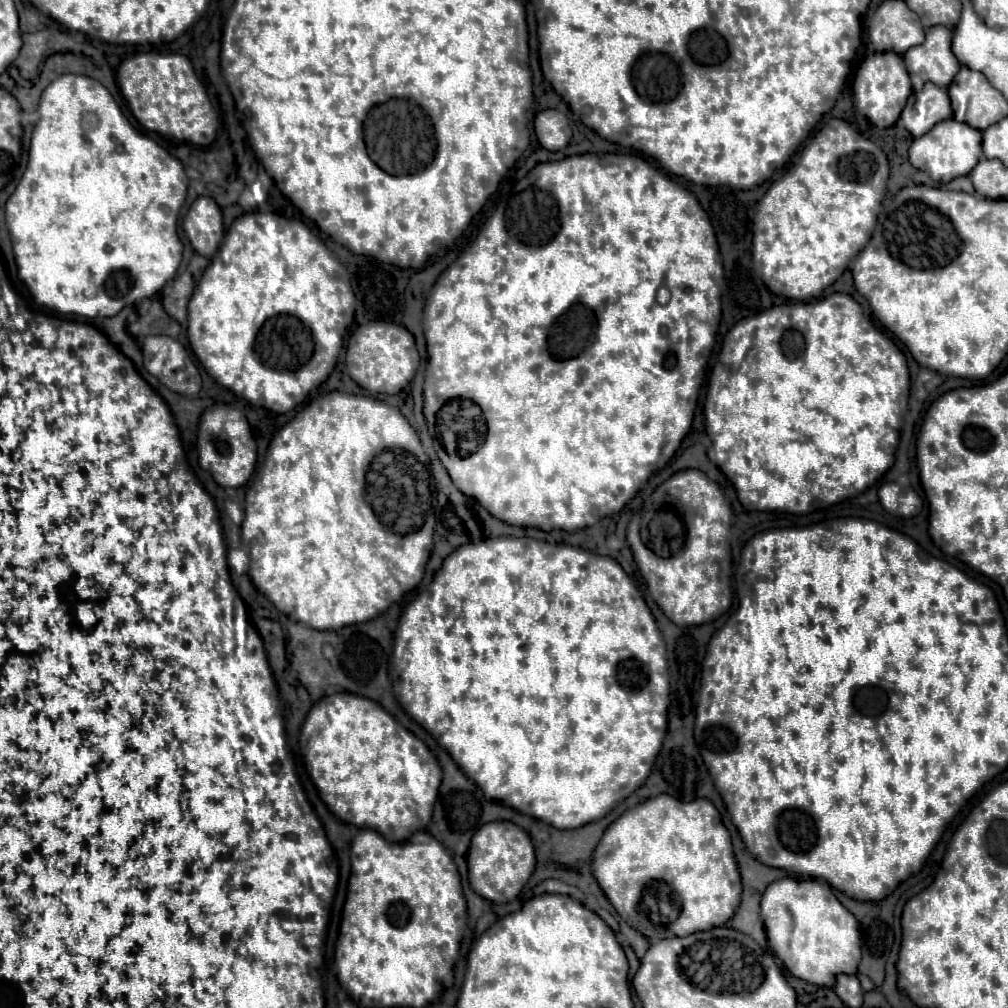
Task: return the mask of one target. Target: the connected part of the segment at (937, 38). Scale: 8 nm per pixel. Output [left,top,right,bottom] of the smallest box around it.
[903,26,959,92]

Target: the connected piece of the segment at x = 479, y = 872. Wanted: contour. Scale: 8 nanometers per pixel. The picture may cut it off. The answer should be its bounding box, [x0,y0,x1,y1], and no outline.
[467,820,535,904]

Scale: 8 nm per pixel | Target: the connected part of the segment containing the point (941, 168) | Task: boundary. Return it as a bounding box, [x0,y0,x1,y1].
[909,118,981,182]

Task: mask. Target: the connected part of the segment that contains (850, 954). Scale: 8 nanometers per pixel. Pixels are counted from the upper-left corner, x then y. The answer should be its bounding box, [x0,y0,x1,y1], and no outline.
[761,878,861,986]

